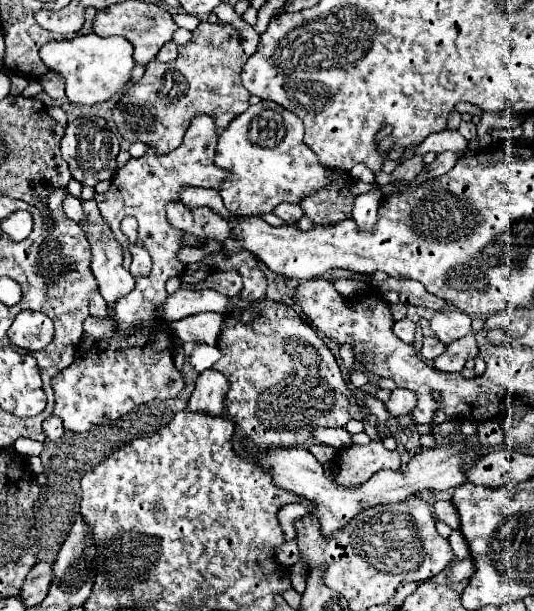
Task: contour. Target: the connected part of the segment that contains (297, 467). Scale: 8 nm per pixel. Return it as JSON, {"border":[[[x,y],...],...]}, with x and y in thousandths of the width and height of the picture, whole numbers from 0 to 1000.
{"border":[[[880,725],[813,732],[813,735],[779,741],[757,768],[749,768],[749,771],[708,771],[685,791],[655,797],[655,800],[633,794],[625,784],[610,784],[607,764],[588,751],[588,745],[581,738],[573,738],[566,732],[506,735],[483,751],[483,761],[506,764],[509,777],[513,777],[513,791],[524,794],[528,800],[581,817],[588,823],[584,840],[599,853],[603,876],[622,879],[633,866],[644,866],[644,859],[655,856],[670,840],[678,840],[693,830],[708,830],[708,827],[723,827],[723,823],[745,823],[745,820],[757,820],[757,817],[764,817],[779,807],[790,807],[790,804],[831,804],[831,800],[846,800],[846,797],[873,791],[873,781],[861,771],[861,764],[888,758],[891,755],[888,748],[895,748],[895,745],[899,745],[899,732],[880,728]]]}

